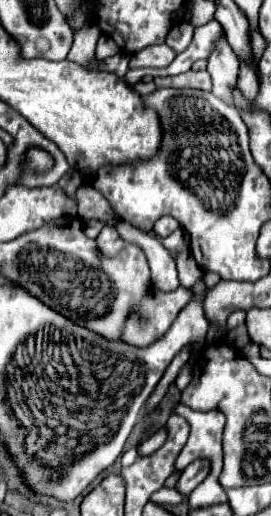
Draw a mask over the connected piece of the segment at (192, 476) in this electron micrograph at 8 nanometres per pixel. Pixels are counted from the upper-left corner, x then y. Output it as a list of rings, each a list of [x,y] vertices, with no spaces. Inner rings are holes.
[[[195,461],[181,473],[175,489],[181,495],[189,495],[207,477],[207,473],[209,473],[209,461]]]

